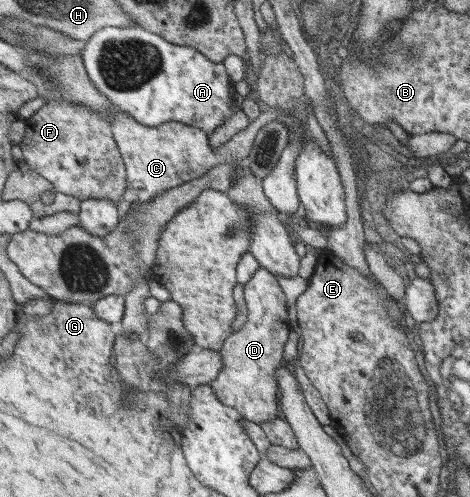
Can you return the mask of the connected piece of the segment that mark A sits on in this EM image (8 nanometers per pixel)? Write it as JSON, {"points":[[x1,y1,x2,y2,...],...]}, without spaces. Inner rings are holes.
{"points":[[143,26,102,27,86,38,80,56,97,91,141,125,177,122,211,135,233,115,231,83,222,63,211,63,190,45,169,42]]}

